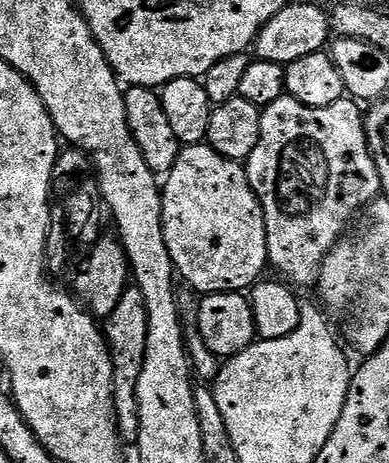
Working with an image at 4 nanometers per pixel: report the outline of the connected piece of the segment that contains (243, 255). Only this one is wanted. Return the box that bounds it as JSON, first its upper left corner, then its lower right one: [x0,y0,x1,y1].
[162,145,269,296]

